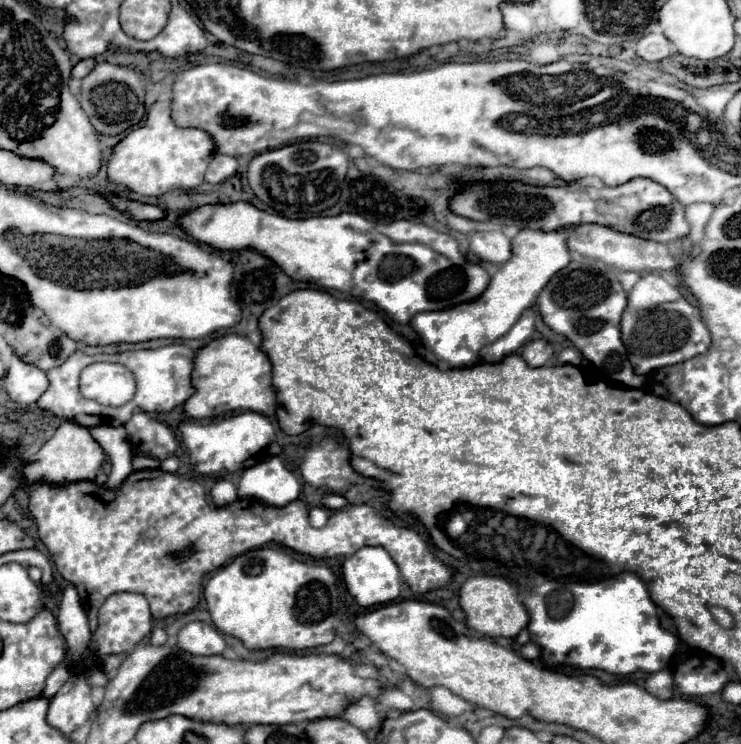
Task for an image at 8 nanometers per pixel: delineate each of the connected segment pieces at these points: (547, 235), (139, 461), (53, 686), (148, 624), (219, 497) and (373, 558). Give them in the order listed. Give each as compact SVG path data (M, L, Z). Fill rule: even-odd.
M558 228L556 232L520 230L512 238L512 258L490 278L488 288L476 298L476 304L456 304L456 308L420 312L412 318L412 328L418 332L422 344L454 368L476 364L478 350L506 334L520 314L536 302L548 280L570 264L566 240L568 228Z
M134 456L132 460L134 470L146 470L146 468L160 468L160 460L152 458L152 456Z
M60 664L60 666L48 676L48 680L46 680L44 698L52 698L52 696L58 692L58 688L68 680L68 676L70 676L70 668L66 668L66 664Z
M118 592L118 594L112 594L102 604L98 614L98 630L92 634L90 648L96 656L132 652L146 636L150 636L150 632L152 632L152 614L148 608L148 600L140 594Z
M220 480L214 484L212 488L212 502L218 506L218 508L224 508L224 504L232 504L238 500L238 494L236 494L236 486L228 480Z
M372 546L360 548L356 554L346 558L342 572L344 572L344 582L348 592L354 596L356 604L362 608L388 604L400 596L400 584L402 584L400 570L384 548L372 548Z

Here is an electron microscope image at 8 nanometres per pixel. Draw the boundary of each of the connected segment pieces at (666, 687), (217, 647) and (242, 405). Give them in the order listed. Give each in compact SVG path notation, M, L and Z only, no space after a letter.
M664 670L664 672L654 672L646 678L646 690L650 694L654 694L660 700L670 700L674 696L672 690L672 672Z
M190 622L178 632L178 646L184 648L184 652L192 652L196 656L212 656L222 654L226 648L226 642L216 628L204 622Z
M238 334L214 338L196 352L192 386L194 394L182 404L184 414L190 418L214 418L236 410L254 410L264 416L274 416L276 410L270 360L258 346Z

